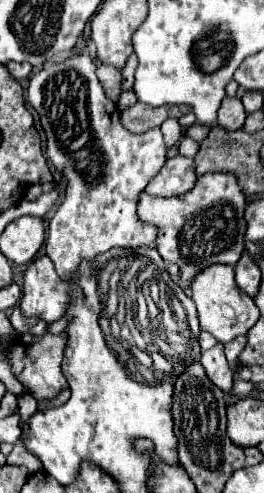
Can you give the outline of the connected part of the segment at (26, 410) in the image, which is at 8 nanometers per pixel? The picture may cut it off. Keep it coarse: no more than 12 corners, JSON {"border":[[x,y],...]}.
{"border":[[27,389],[17,398],[22,435],[26,421],[37,411],[37,401]]}

